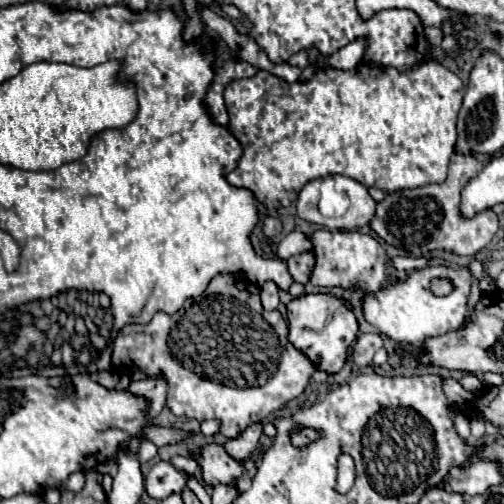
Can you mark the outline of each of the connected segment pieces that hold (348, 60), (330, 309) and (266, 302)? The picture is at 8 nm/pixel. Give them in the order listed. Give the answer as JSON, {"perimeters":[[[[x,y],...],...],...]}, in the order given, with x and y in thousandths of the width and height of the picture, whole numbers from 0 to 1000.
{"perimeters":[[[[708,73],[704,81],[696,81],[692,89],[677,93],[673,101],[665,101],[661,109],[653,109],[649,125],[665,137],[681,137],[681,141],[696,141],[704,137],[720,113],[724,113],[724,97],[732,89],[732,77],[728,73]]],[[[597,585],[569,601],[569,637],[573,637],[573,677],[601,696],[629,732],[645,740],[669,740],[685,724],[692,688],[708,669],[708,633],[692,605],[661,585]]],[[[538,558],[518,569],[518,601],[530,617],[546,617],[554,609],[554,585],[550,581],[554,581],[554,573]]]]}

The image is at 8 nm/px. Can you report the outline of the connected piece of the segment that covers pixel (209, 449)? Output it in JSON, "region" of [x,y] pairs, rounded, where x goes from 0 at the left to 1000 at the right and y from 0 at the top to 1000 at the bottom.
{"region":[[[415,879],[383,903],[399,927],[399,946],[407,962],[462,962],[482,942],[482,923],[458,911],[435,879]]]}

